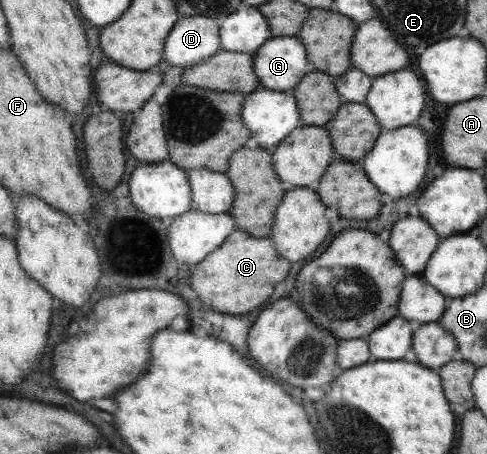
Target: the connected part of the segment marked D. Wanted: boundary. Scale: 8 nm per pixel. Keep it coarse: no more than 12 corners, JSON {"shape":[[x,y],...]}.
{"shape":[[182,17],[163,43],[163,57],[188,67],[219,50],[211,17]]}

